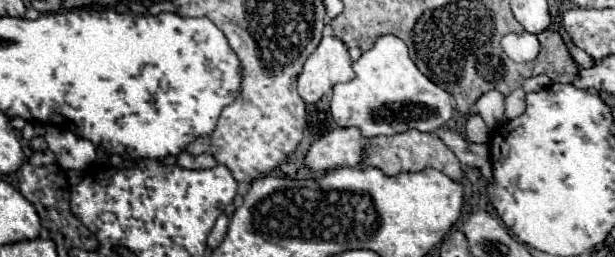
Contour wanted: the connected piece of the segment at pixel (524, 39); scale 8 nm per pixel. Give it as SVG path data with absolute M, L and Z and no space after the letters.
M528 32L519 35L506 35L501 40L504 53L515 62L530 62L540 52L537 36Z

